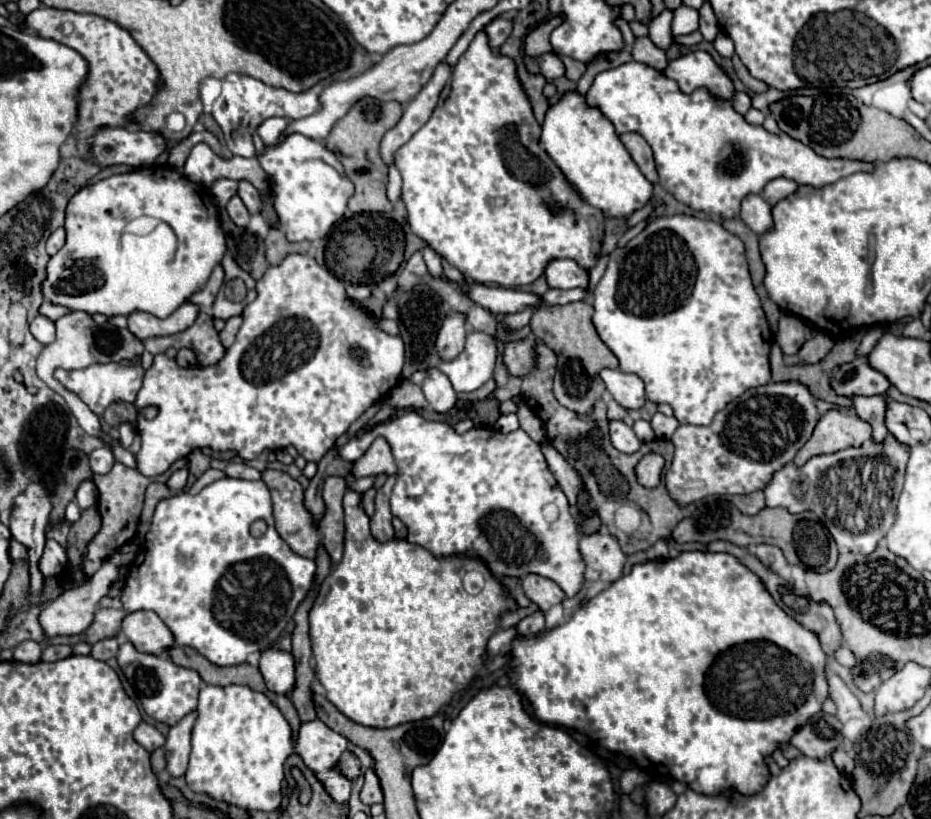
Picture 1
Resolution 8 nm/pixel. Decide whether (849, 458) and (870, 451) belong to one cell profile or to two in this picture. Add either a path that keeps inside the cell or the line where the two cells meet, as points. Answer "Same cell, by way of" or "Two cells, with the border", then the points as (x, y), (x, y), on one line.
Same cell, by way of (847, 455)

